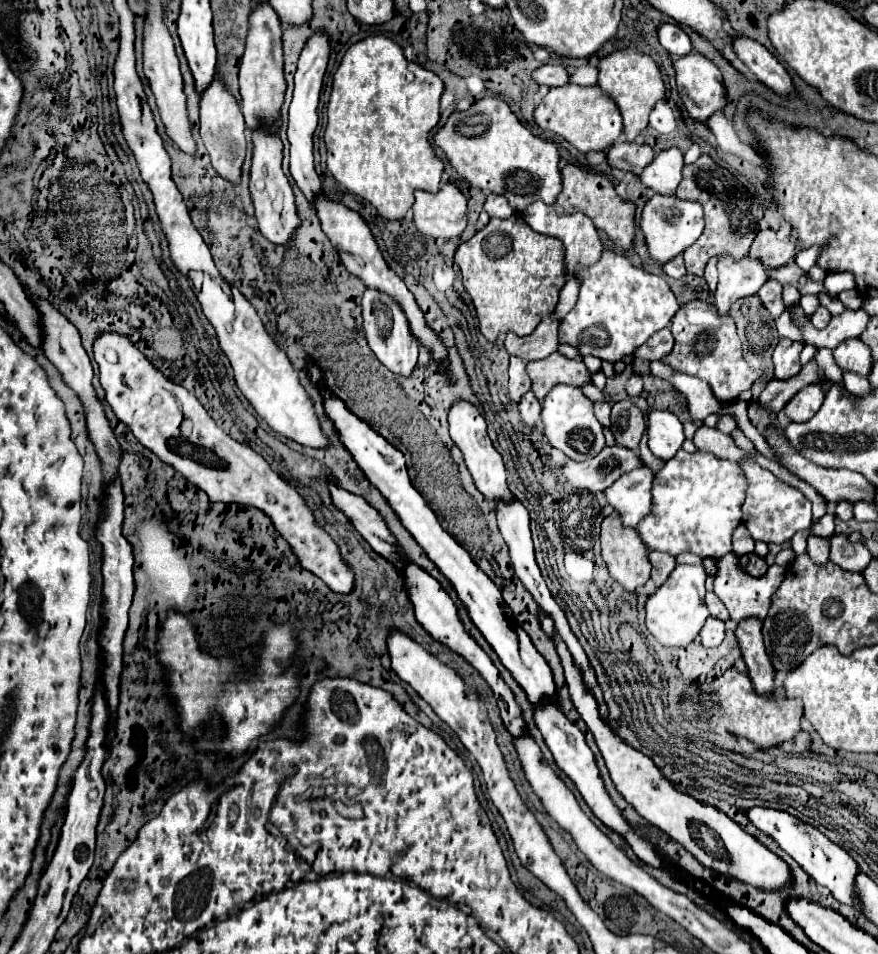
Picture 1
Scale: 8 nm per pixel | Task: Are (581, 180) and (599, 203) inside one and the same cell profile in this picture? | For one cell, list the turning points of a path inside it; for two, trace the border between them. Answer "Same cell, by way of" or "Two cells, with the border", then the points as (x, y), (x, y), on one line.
Same cell, by way of (588, 190)

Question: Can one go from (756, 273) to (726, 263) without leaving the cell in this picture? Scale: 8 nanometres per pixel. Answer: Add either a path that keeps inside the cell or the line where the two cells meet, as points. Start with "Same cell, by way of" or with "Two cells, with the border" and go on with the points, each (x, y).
Same cell, by way of (751, 270)

